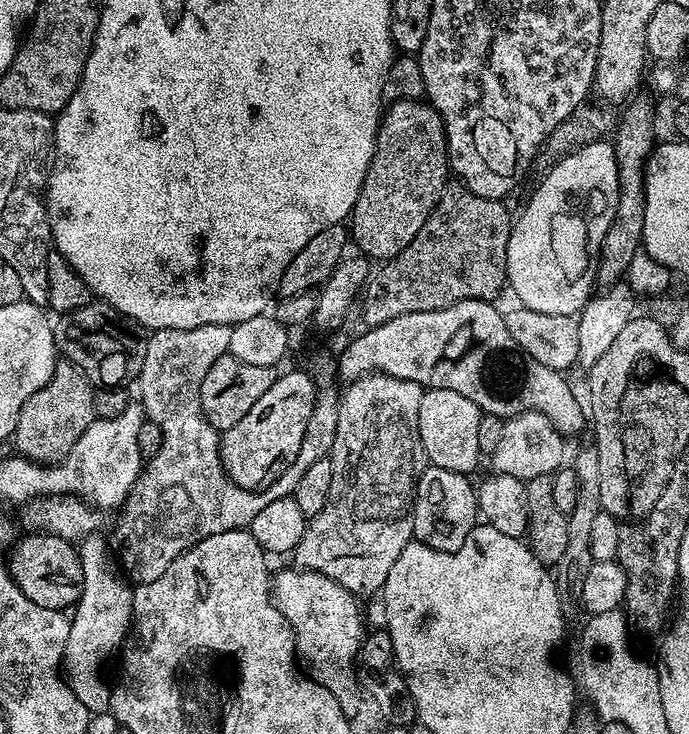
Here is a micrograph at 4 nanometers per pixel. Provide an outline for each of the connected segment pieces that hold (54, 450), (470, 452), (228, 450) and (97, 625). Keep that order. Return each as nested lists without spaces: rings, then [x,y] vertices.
[[[57,363],[56,373],[50,382],[30,394],[18,414],[14,433],[15,451],[41,466],[63,461],[78,438],[82,438],[84,431],[97,419],[95,397],[94,385],[88,380],[88,375],[70,363]]]
[[[449,388],[425,390],[422,394],[422,402],[418,402],[418,434],[420,435],[418,444],[423,455],[424,452],[428,455],[427,463],[433,468],[472,474],[472,471],[479,466],[480,459],[482,459],[482,453],[478,446],[478,422],[481,415],[480,407],[474,402],[470,402],[470,398],[458,394],[458,390],[450,390]]]
[[[307,371],[288,372],[281,375],[254,402],[254,406],[242,422],[223,429],[218,440],[220,462],[224,465],[224,473],[235,484],[251,492],[258,492],[270,485],[298,458],[298,450],[302,450],[302,438],[306,434],[306,426],[310,422],[310,414],[314,410],[317,387]]]
[[[89,534],[79,541],[80,557],[84,566],[84,593],[70,616],[70,634],[62,661],[68,684],[90,714],[109,711],[112,690],[104,681],[104,667],[112,655],[121,651],[132,627],[132,594],[129,581],[112,569],[108,544],[100,534]]]

